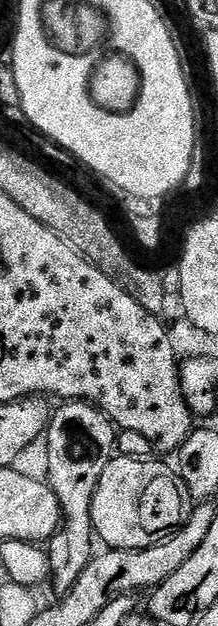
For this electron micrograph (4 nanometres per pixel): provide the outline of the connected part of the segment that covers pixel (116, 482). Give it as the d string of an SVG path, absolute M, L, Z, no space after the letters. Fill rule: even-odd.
M116 455L105 466L101 474L101 482L97 482L97 490L91 503L91 526L96 537L104 540L108 549L112 548L148 548L167 539L173 532L178 532L187 522L193 508L193 501L185 482L174 467L171 468L159 458L134 460Z

